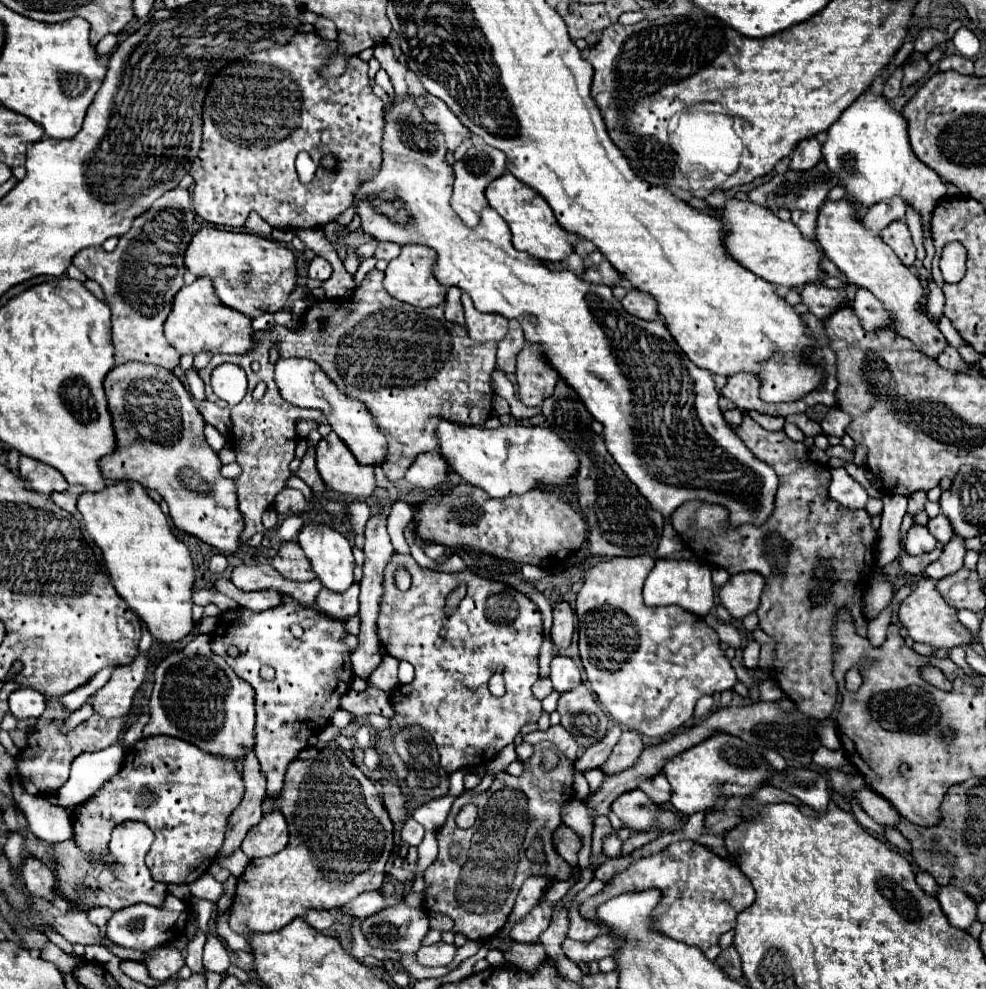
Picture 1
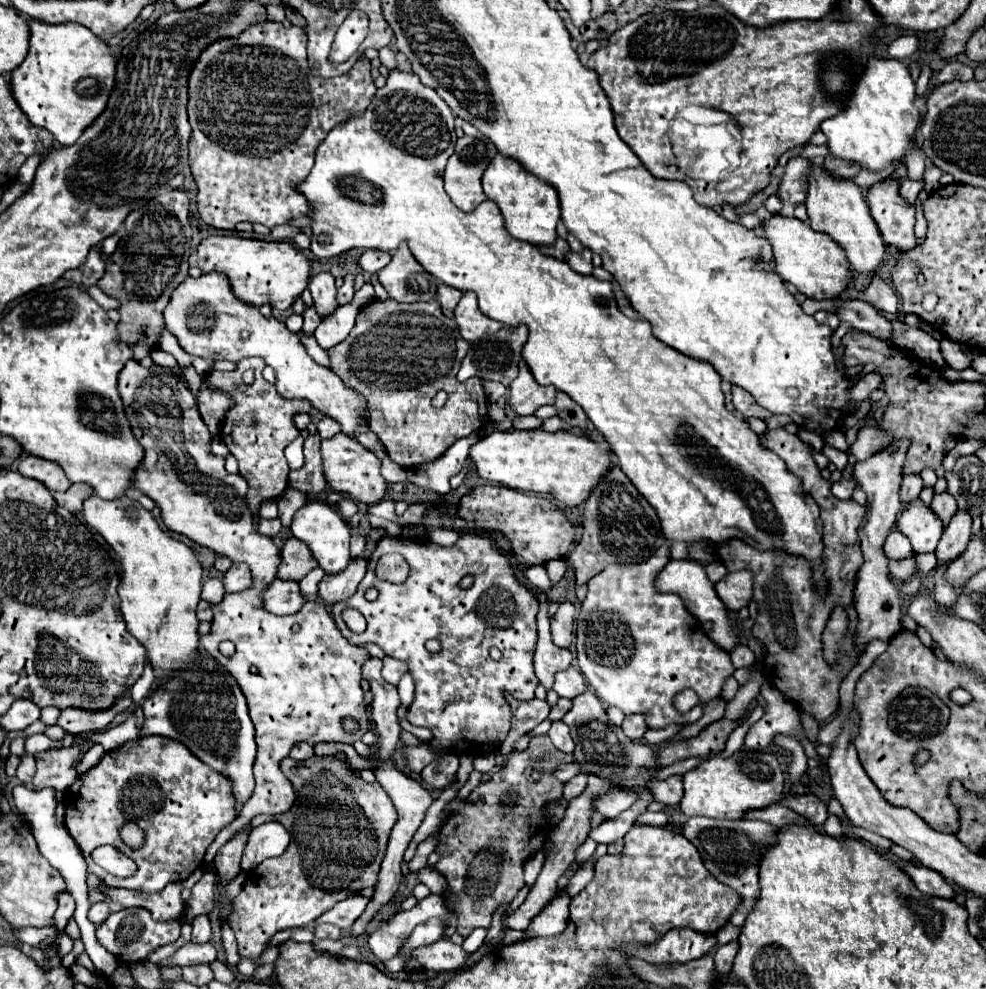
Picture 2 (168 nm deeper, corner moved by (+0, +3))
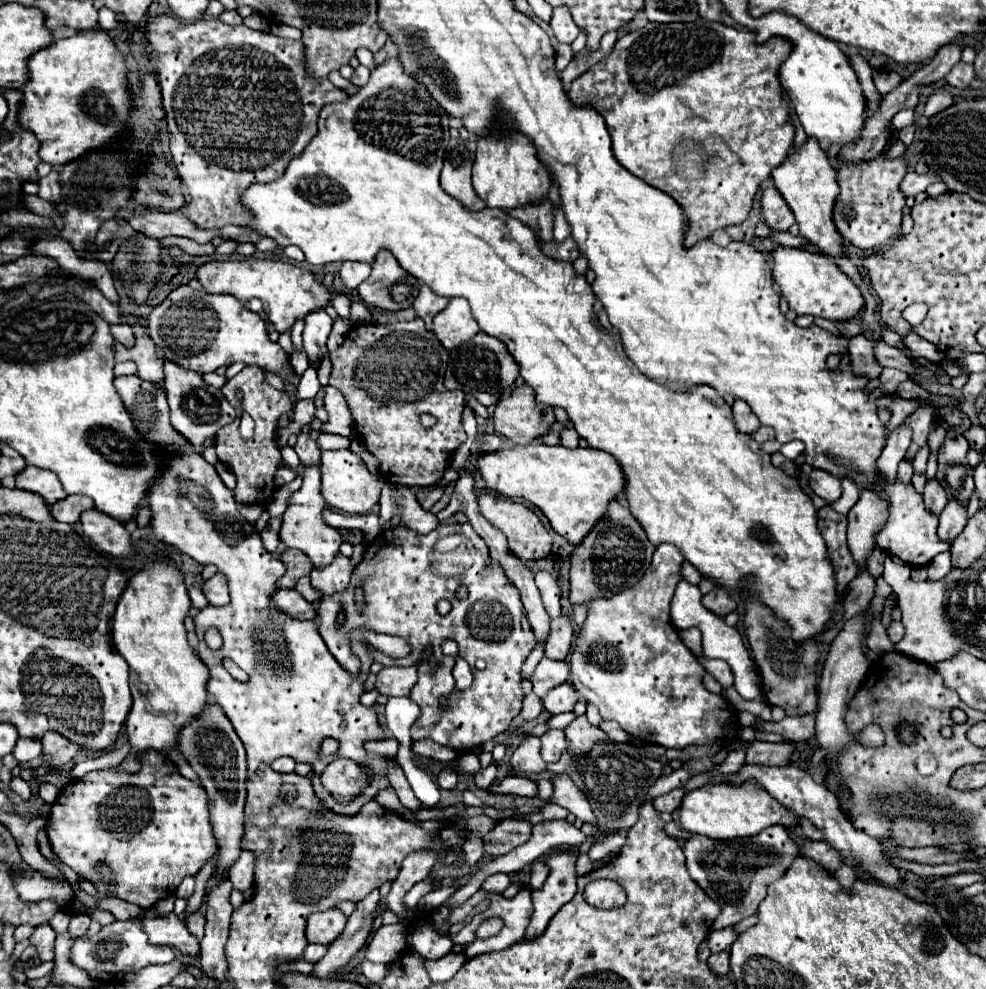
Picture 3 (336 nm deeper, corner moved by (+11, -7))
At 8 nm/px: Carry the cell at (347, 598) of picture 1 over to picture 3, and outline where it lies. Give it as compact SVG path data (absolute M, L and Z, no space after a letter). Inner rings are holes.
M337 555L335 563L331 563L331 567L325 569L313 569L311 571L311 585L321 591L323 595L333 595L343 591L353 575L355 565L351 563L349 557L345 555Z

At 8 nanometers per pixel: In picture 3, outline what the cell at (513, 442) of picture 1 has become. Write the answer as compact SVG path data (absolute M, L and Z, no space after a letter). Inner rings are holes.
M535 441L505 451L481 453L477 457L477 471L495 493L509 499L521 497L537 505L551 527L573 545L581 543L583 535L595 525L595 519L601 519L607 503L623 493L625 483L619 463L605 451L591 447L567 449L563 445L541 445Z

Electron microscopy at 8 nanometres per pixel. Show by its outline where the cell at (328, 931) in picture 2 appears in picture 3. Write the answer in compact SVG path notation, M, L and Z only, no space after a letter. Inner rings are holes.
M309 943L307 947L305 947L305 953L303 953L303 959L305 961L313 961L313 963L317 963L323 955L327 953L327 945L319 945L319 943Z

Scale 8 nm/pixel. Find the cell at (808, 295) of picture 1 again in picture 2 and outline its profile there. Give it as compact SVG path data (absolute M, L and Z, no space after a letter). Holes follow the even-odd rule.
M838 299L838 319L850 323L856 331L864 331L880 341L886 341L890 345L894 345L894 335L892 335L892 325L890 321L878 311L874 309L870 303L854 299L854 301L840 301Z

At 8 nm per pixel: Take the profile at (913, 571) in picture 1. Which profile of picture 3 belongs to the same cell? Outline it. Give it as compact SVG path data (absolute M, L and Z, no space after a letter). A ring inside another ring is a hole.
M877 549L877 551L873 551L873 555L869 557L869 565L867 565L867 571L871 573L871 577L873 577L873 579L881 577L881 573L883 573L883 563L879 561L879 549Z

